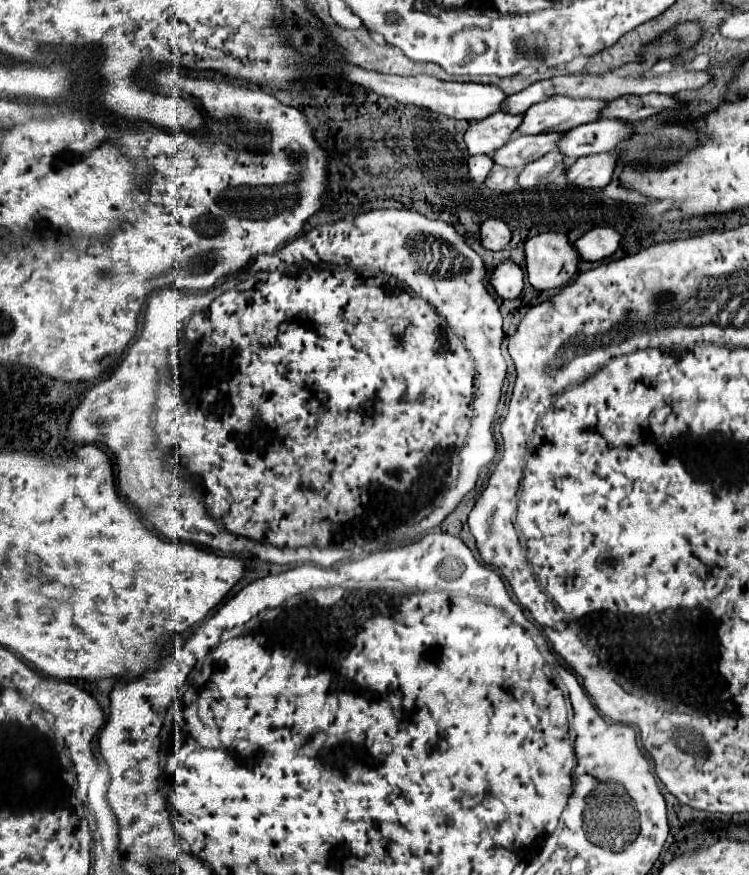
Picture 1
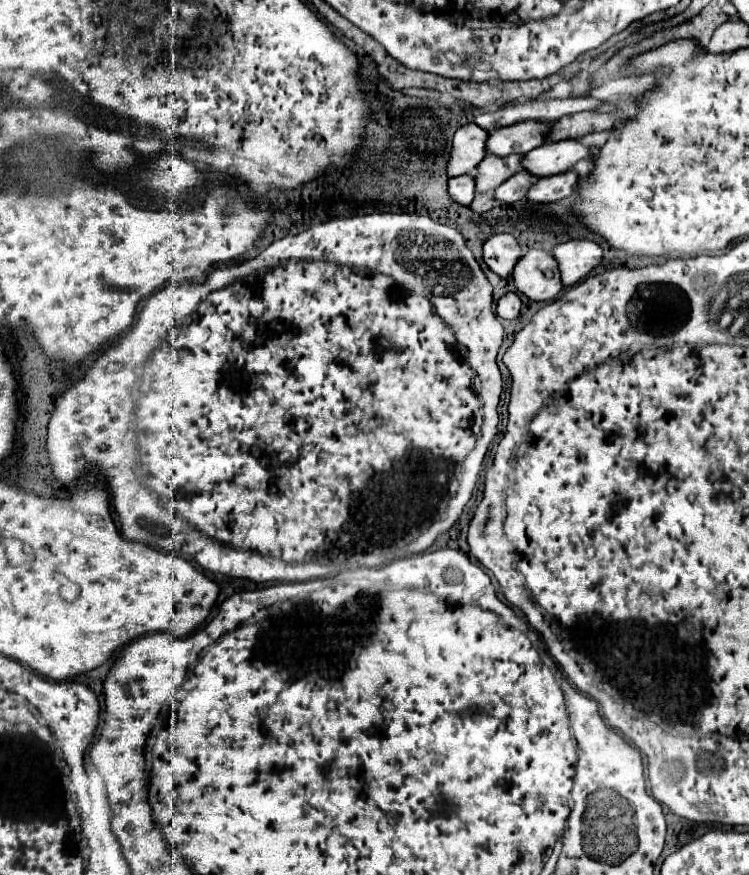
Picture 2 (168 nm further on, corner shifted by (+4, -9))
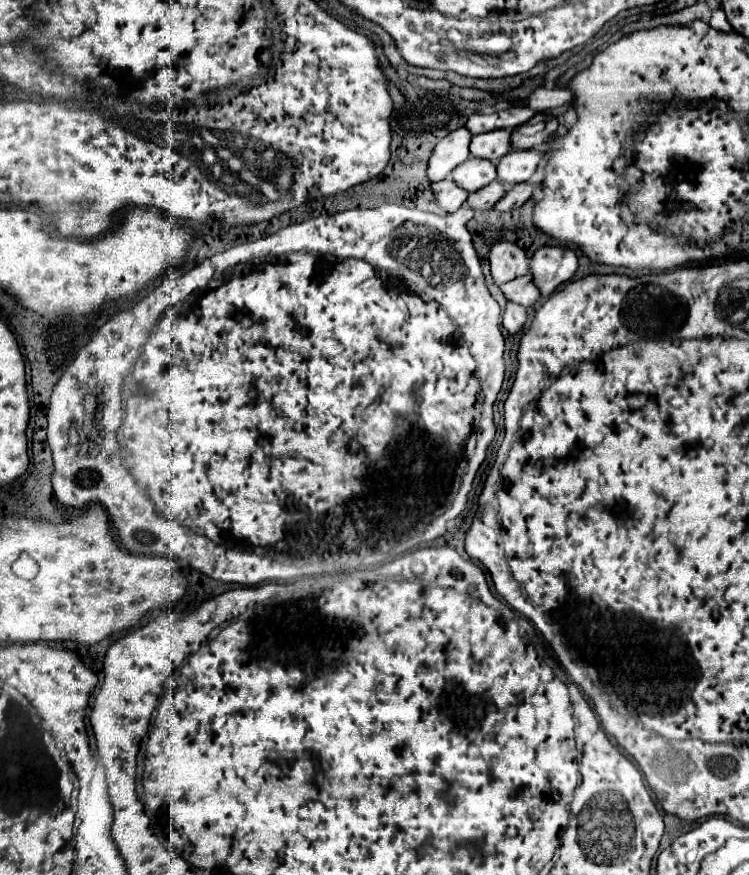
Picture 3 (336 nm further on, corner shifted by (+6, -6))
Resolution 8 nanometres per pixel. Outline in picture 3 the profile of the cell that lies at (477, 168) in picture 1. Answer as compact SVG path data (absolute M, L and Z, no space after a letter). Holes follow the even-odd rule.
M444 179L438 183L432 183L432 191L440 203L440 207L448 213L454 213L460 205L464 205L464 199L468 199L468 191L460 191L452 179Z

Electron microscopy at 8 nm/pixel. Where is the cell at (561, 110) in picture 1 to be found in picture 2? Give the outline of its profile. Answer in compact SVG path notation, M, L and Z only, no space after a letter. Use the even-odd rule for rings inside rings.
M520 122L502 130L492 130L486 140L486 152L500 158L510 154L524 156L546 142L542 130L546 130L544 122Z

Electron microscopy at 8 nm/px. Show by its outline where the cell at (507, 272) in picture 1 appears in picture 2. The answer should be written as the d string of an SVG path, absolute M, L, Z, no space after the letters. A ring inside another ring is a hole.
M510 292L504 298L500 298L500 302L498 302L498 316L504 318L504 320L516 320L518 314L520 314L520 306L522 306L520 296Z

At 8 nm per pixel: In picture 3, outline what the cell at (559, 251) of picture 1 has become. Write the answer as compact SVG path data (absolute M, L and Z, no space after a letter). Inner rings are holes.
M522 275L518 279L502 283L500 289L508 301L520 303L524 307L530 307L540 299L540 291L536 289L536 281L532 279L532 275Z

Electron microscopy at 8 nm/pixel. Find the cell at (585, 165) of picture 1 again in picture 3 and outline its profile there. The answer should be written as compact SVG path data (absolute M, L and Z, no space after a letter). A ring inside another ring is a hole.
M530 183L512 185L512 187L506 191L504 199L500 199L500 203L496 203L496 209L498 209L498 211L518 209L518 207L522 207L522 205L536 193L536 189L540 189L540 187L542 187L542 183L538 183L538 185L530 185Z

